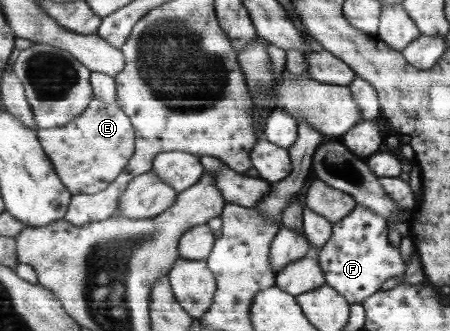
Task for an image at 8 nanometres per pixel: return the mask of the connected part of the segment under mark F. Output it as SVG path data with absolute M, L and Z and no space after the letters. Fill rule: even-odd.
M356 204L357 208L353 210L348 217L342 218L342 221L332 224L333 234L319 250L317 261L324 273L325 283L334 287L350 303L361 303L365 298L372 297L374 293L380 292L381 285L388 278L395 276L404 276L406 263L400 256L399 248L394 248L388 240L389 229L387 220L380 215L374 214L372 210L366 209L361 204Z

